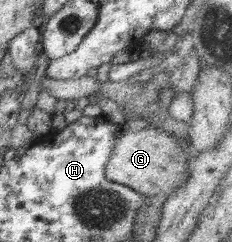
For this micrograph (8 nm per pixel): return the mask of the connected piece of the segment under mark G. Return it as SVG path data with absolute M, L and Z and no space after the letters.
M127 124L117 126L121 129L122 135L114 145L114 151L106 163L106 178L113 180L121 185L133 188L138 194L146 196L167 196L172 194L188 178L187 161L196 157L197 152L192 150L191 144L184 144L184 140L178 140L178 137L169 132L160 130L154 126L149 126L143 130L132 131Z

